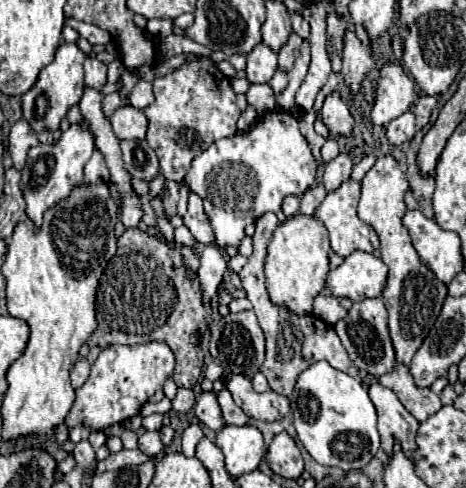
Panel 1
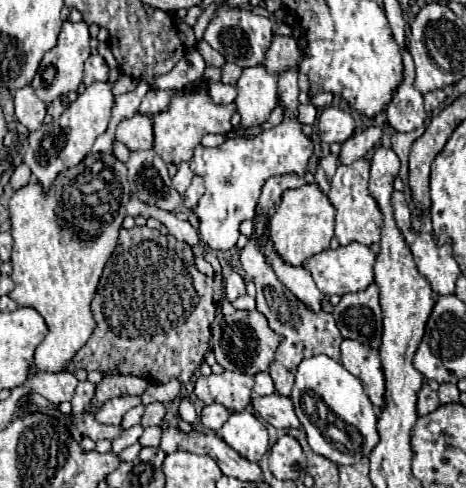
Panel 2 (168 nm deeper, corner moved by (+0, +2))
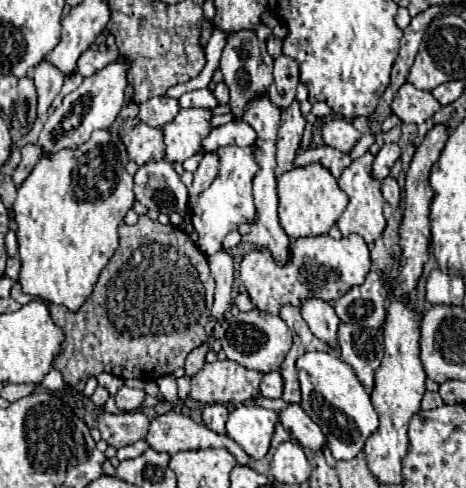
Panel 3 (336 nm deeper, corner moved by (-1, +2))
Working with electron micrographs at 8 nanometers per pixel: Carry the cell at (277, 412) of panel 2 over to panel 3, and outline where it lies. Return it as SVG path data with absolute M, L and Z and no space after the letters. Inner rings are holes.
M292 404L290 408L280 412L282 426L306 448L322 452L328 446L326 434L320 430L318 424L312 422L312 418L302 410L300 404Z

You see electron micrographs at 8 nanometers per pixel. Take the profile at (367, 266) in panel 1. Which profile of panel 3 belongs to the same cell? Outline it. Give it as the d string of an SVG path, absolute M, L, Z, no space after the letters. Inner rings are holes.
M328 234L296 238L290 242L290 260L284 264L276 262L266 248L250 250L240 262L240 280L244 280L252 304L272 316L278 316L284 304L300 308L310 298L320 298L324 302L338 300L346 290L350 290L350 286L362 284L368 272L370 252L364 238L358 234L340 240L334 240Z

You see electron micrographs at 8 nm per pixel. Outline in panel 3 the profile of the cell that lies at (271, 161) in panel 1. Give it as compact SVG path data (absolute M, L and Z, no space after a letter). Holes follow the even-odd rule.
M226 146L218 150L220 156L220 172L216 180L210 184L210 188L202 190L192 202L190 202L190 216L192 224L198 232L198 248L202 246L202 252L206 256L216 254L222 248L222 240L228 232L238 230L240 224L254 220L254 198L252 198L252 178L258 172L258 164L252 156L254 146Z

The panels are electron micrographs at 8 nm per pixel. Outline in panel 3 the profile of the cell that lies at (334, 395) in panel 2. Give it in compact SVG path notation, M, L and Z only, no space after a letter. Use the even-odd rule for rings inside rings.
M306 352L296 360L302 386L302 408L328 436L328 448L336 460L356 458L366 438L378 428L378 416L354 370L334 352Z

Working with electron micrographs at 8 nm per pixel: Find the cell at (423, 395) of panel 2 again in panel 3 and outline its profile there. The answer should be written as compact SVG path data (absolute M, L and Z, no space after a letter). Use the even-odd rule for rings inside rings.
M426 392L424 398L422 398L422 408L424 410L432 410L432 408L438 408L443 404L444 402L438 392Z

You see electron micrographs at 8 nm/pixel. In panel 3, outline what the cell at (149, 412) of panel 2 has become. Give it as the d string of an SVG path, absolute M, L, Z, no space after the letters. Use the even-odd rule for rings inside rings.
M106 412L98 414L98 430L102 432L102 438L114 448L142 440L146 436L146 426L150 426L150 420L142 412L126 412L120 416Z

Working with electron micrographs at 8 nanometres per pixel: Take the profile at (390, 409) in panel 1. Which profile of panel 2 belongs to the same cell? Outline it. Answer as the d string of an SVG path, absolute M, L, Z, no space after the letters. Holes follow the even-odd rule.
M343 340L341 344L341 364L361 380L369 400L377 410L385 406L385 376L381 368L379 352L361 342Z

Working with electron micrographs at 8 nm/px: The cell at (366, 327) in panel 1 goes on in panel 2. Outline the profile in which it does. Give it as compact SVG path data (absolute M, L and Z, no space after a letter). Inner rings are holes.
M371 284L365 292L345 294L335 306L335 322L343 338L351 338L371 348L381 346L381 306L379 306L379 288Z

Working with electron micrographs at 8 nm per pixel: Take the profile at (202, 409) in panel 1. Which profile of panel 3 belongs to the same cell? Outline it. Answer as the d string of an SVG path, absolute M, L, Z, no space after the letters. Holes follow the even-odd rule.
M210 404L210 406L204 406L202 410L202 422L208 430L216 432L216 434L226 434L226 420L228 420L228 408L224 404Z

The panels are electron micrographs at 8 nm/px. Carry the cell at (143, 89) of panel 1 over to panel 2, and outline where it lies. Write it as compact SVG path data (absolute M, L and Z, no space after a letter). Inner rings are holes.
M147 92L139 106L139 112L153 116L157 110L165 110L165 106L169 106L169 92Z

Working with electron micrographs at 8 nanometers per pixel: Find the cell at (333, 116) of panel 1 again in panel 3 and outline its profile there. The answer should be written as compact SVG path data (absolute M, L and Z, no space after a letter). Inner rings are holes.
M332 118L332 120L326 120L322 128L322 140L332 148L350 152L360 140L360 132L352 126L352 122L342 118Z

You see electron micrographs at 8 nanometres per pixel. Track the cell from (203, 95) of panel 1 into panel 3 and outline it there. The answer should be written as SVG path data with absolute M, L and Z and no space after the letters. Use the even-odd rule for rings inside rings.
M182 108L178 116L162 128L168 162L182 164L200 150L202 138L212 130L210 116L212 112L204 108Z

